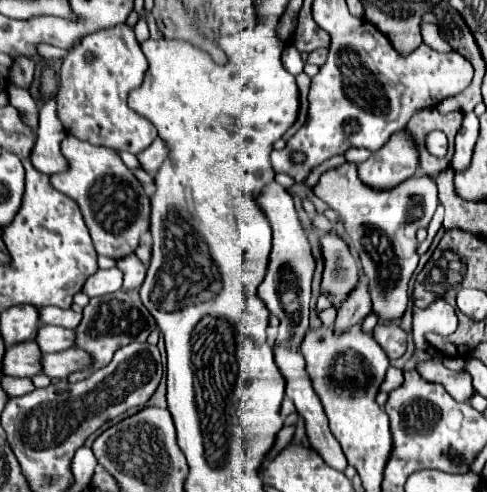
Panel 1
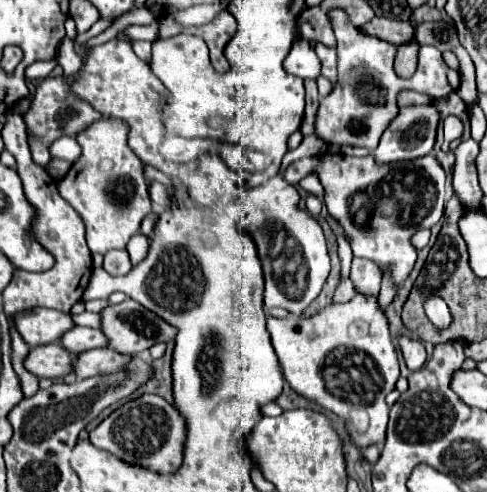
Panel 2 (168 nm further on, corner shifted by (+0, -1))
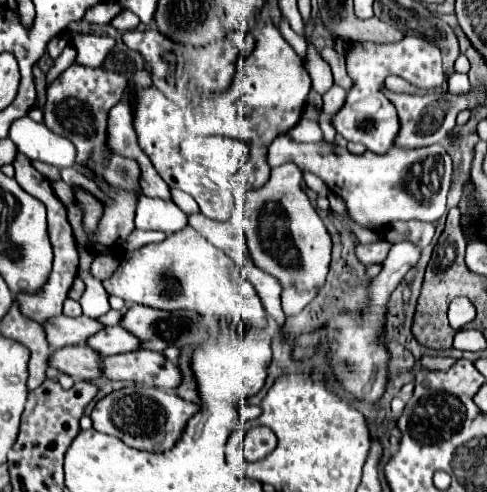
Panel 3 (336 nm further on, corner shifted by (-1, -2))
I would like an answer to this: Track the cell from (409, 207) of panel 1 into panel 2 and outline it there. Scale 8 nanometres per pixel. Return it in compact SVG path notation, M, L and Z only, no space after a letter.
M321 153L317 157L303 157L291 165L303 167L297 181L311 173L321 179L327 209L331 209L329 213L351 237L353 255L377 261L381 271L391 269L395 283L407 279L417 259L417 251L411 245L413 231L433 227L445 207L445 169L433 153L423 159L383 165L377 163L373 155L347 157L343 153Z

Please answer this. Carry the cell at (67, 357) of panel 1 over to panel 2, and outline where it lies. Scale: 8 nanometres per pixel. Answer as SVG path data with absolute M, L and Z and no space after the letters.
M91 349L81 353L73 367L77 377L95 377L95 375L111 375L113 371L125 371L125 365L131 357L121 355L113 349Z

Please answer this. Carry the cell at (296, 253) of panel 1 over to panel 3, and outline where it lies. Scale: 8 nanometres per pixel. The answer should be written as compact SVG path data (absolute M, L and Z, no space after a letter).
M282 164L272 168L270 180L260 190L250 190L242 204L244 234L254 264L274 276L280 286L296 286L300 290L314 290L324 286L330 272L332 240L324 222L312 208L302 190L302 172L296 164Z

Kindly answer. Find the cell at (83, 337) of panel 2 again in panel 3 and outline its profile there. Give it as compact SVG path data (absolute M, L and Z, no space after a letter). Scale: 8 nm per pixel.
M120 324L112 328L102 328L96 332L90 340L88 346L94 348L100 356L112 356L112 354L122 354L122 352L132 352L138 350L138 338L130 336Z

